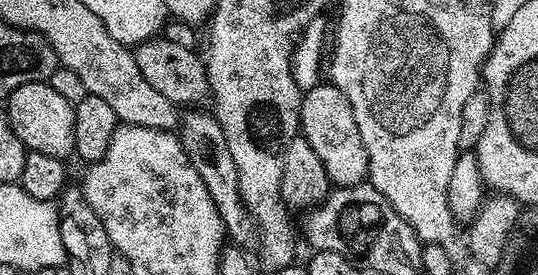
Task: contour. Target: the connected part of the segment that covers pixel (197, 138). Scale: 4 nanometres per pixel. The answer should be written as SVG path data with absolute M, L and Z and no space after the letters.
M188 110L182 116L178 135L194 170L198 170L198 178L210 190L210 198L214 198L214 206L218 206L218 214L224 223L227 239L236 246L248 246L256 239L256 223L248 215L248 208L242 202L242 194L238 190L238 166L234 166L234 157L230 154L230 146L226 146L226 134L222 134L222 126L211 111Z

